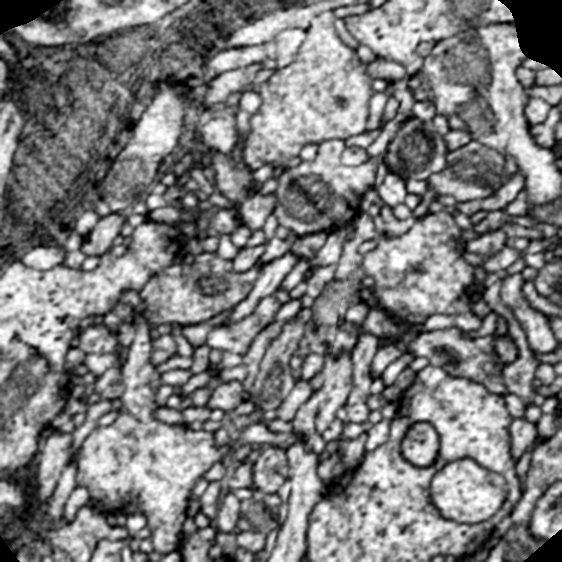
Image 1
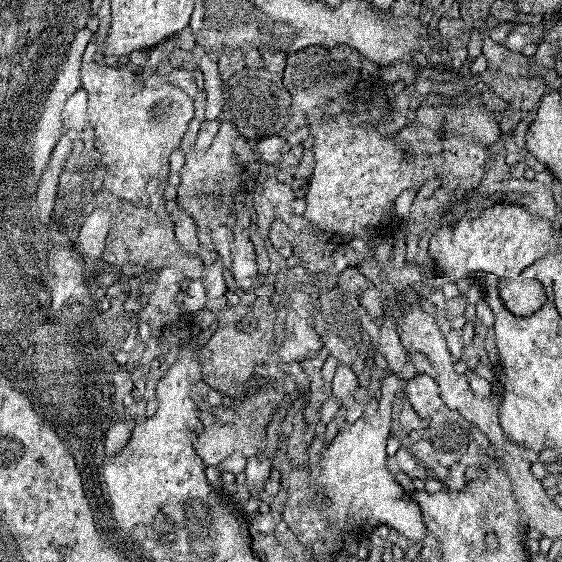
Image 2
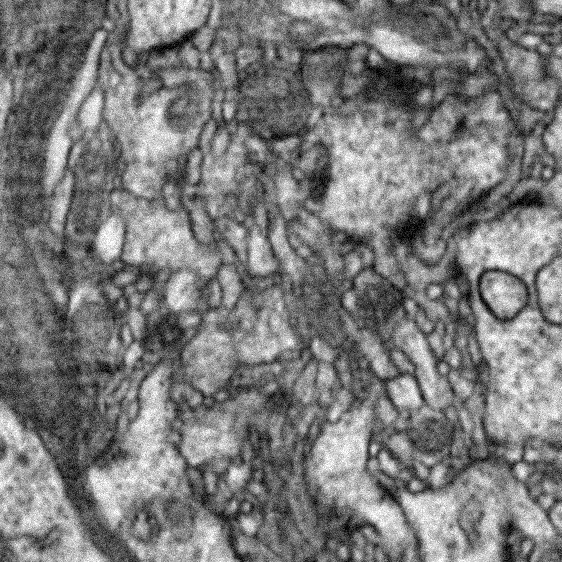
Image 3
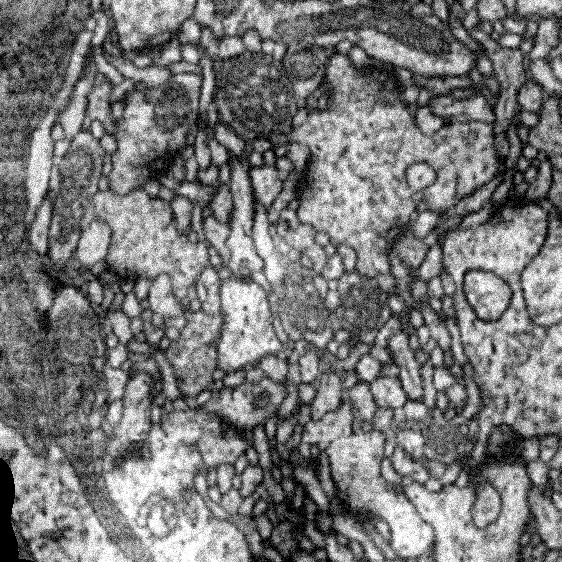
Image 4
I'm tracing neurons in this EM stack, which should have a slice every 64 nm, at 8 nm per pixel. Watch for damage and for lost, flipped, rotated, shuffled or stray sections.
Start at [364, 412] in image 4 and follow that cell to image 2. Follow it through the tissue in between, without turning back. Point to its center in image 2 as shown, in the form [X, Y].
[409, 420]

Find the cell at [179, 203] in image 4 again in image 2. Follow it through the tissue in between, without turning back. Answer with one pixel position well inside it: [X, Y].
[186, 229]

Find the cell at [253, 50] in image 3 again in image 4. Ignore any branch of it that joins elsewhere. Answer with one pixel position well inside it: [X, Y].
[233, 46]

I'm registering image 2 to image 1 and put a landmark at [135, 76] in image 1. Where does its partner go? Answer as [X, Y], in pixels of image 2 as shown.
[6, 247]

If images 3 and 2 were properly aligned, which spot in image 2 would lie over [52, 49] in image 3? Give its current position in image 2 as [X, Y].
[35, 49]

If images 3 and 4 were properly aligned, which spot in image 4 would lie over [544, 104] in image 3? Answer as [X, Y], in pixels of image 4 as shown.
[529, 105]

